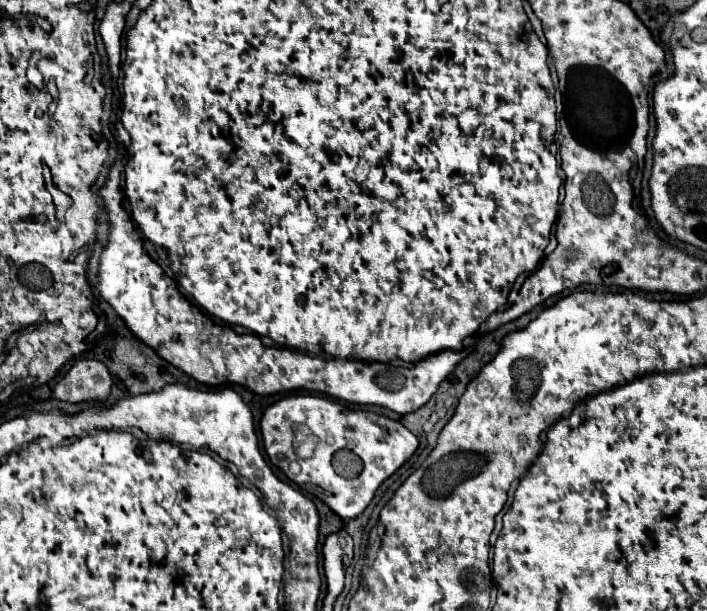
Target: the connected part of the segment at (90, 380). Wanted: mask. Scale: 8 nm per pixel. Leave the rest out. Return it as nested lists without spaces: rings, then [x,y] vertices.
[[[81,359],[57,383],[53,397],[67,403],[105,401],[111,395],[111,385],[113,379],[103,363],[93,359]]]

